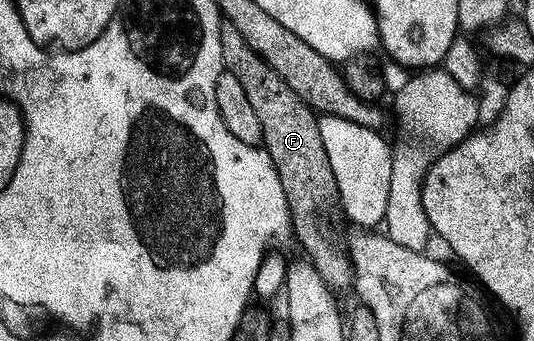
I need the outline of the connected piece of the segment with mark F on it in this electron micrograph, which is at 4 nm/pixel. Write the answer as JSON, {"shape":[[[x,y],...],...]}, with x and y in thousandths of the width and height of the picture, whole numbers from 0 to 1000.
{"shape":[[[419,62],[412,70],[412,117],[416,120],[416,167],[419,194],[453,238],[453,261],[461,261],[461,284],[468,284],[468,308],[476,331],[483,331],[483,355],[491,355],[494,402],[493,440],[509,469],[532,575],[539,592],[539,628],[547,636],[545,686],[554,689],[562,724],[575,762],[584,771],[603,824],[622,859],[644,853],[661,839],[659,771],[652,760],[650,733],[622,704],[614,672],[614,592],[633,572],[629,522],[622,504],[622,475],[610,460],[607,416],[599,399],[594,328],[564,296],[558,273],[461,132],[453,97],[438,85],[438,73]]]}

